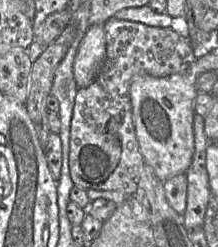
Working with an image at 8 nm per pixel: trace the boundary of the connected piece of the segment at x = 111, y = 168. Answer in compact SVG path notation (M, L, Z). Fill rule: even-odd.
M115 17L110 18L104 24L106 35L106 57L105 61L91 85L86 88L80 88L77 91L75 98L75 105L73 109L73 116L71 120L70 128L70 146L69 146L69 170L71 179L75 187L79 187L83 190L97 190L97 191L120 191L128 196L134 196L137 191L138 183L140 180L140 174L145 164L144 158L140 151L140 147L136 138L135 126L133 122L132 106L130 99L130 84L134 76L137 75L150 75L154 77L168 77L174 74L180 74L186 72L192 64L197 60L194 55L191 43L188 38L181 36L170 27L161 28L148 26L139 22L118 20Z

